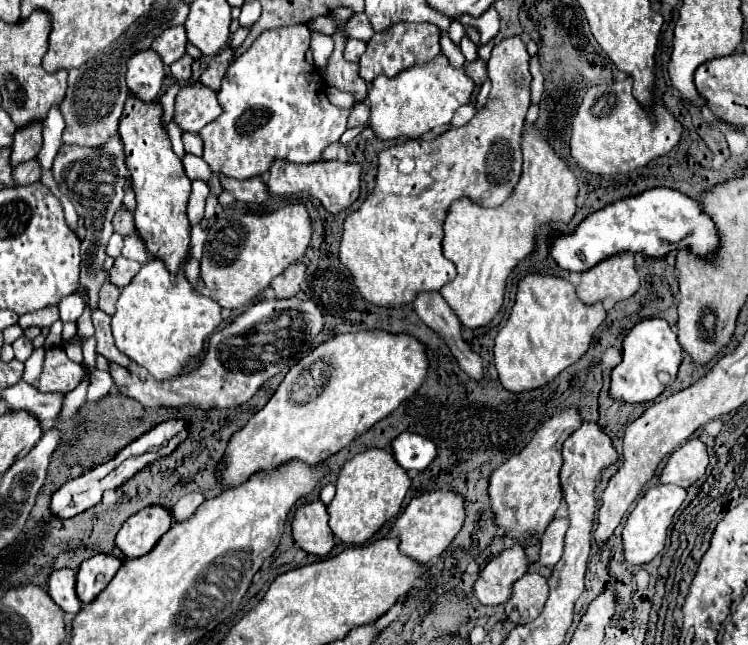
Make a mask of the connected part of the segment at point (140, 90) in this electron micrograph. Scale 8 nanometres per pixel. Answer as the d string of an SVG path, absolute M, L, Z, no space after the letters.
M140 51L128 59L126 83L134 95L142 101L154 101L162 89L162 81L166 77L166 69L160 61L158 53Z

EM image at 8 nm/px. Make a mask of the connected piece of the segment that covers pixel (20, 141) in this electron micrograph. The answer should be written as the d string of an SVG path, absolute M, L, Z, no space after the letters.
M36 121L36 125L28 125L28 129L18 129L14 135L12 145L12 165L18 165L22 161L36 159L38 151L42 149L42 121Z

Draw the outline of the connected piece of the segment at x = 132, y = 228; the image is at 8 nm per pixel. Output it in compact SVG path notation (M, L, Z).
M124 207L114 215L114 231L120 235L134 235L136 233L136 225L134 225L134 217L130 215L130 211L126 211Z

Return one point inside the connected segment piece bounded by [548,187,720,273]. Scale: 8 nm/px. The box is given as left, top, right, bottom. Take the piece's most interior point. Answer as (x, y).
(660, 220)

